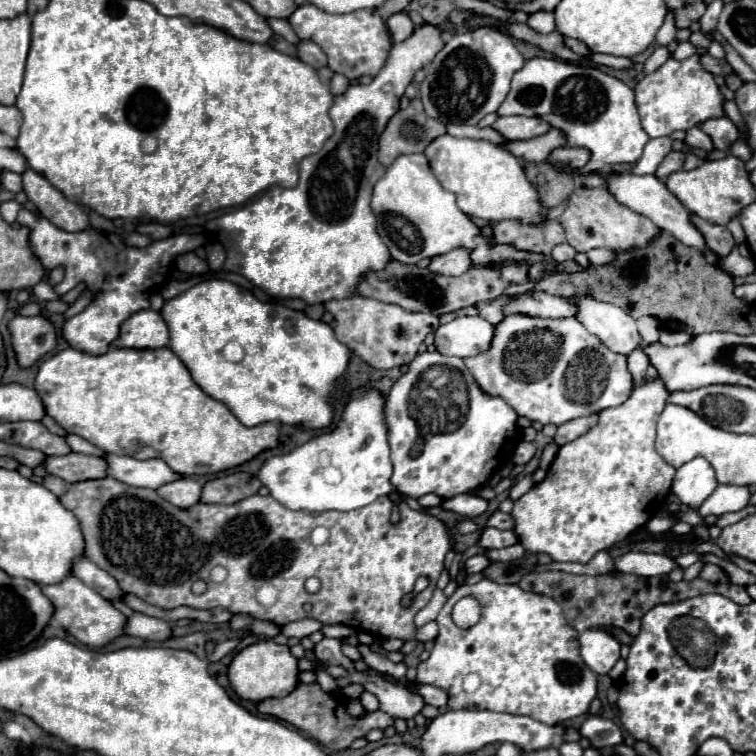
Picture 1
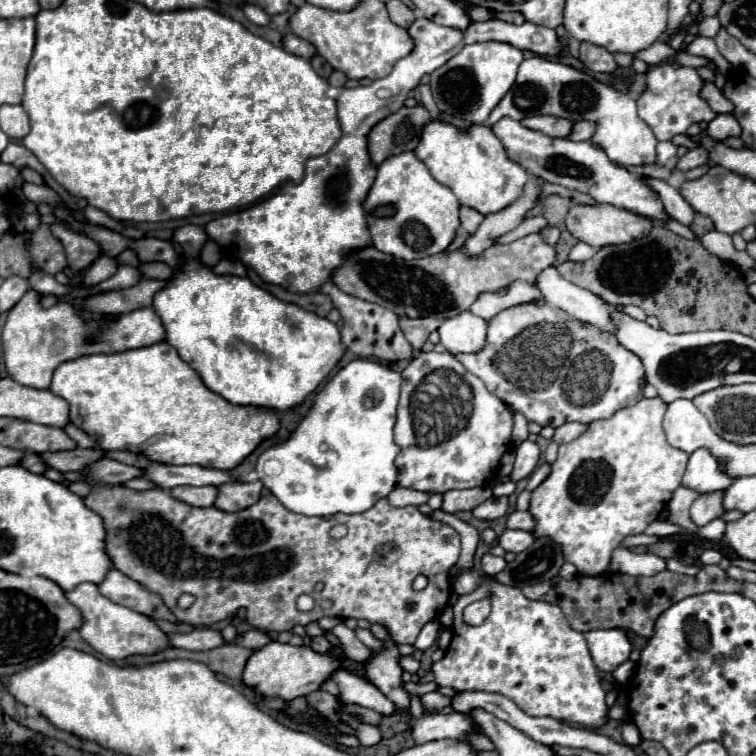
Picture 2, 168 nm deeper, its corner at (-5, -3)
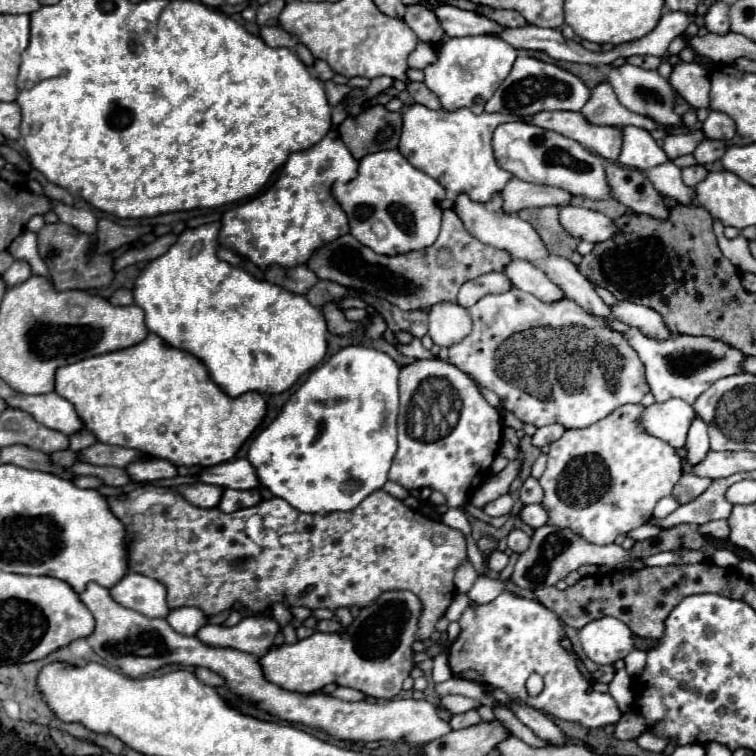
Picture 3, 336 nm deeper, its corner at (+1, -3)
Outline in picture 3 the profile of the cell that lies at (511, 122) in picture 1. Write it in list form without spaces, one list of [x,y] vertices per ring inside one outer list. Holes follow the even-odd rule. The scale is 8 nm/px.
[[[538,112],[528,124],[540,126],[544,130],[558,132],[566,138],[580,142],[584,148],[608,158],[618,158],[618,128],[612,126],[590,126],[580,112]]]

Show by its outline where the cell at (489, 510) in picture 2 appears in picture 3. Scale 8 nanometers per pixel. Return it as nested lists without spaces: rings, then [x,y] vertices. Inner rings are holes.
[[[504,494],[504,496],[488,502],[482,510],[488,516],[506,516],[510,512],[510,508],[512,508],[512,498],[510,498],[510,494]]]

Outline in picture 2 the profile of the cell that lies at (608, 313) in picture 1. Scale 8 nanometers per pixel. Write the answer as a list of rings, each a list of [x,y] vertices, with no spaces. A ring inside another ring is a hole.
[[[548,266],[546,270],[542,270],[538,274],[534,286],[540,290],[542,298],[550,306],[556,306],[556,308],[568,312],[576,320],[598,326],[600,330],[614,332],[614,324],[610,320],[610,310],[612,308],[622,310],[622,306],[612,306],[612,304],[604,302],[600,296],[568,282],[566,278],[560,276],[560,272],[554,266]]]

